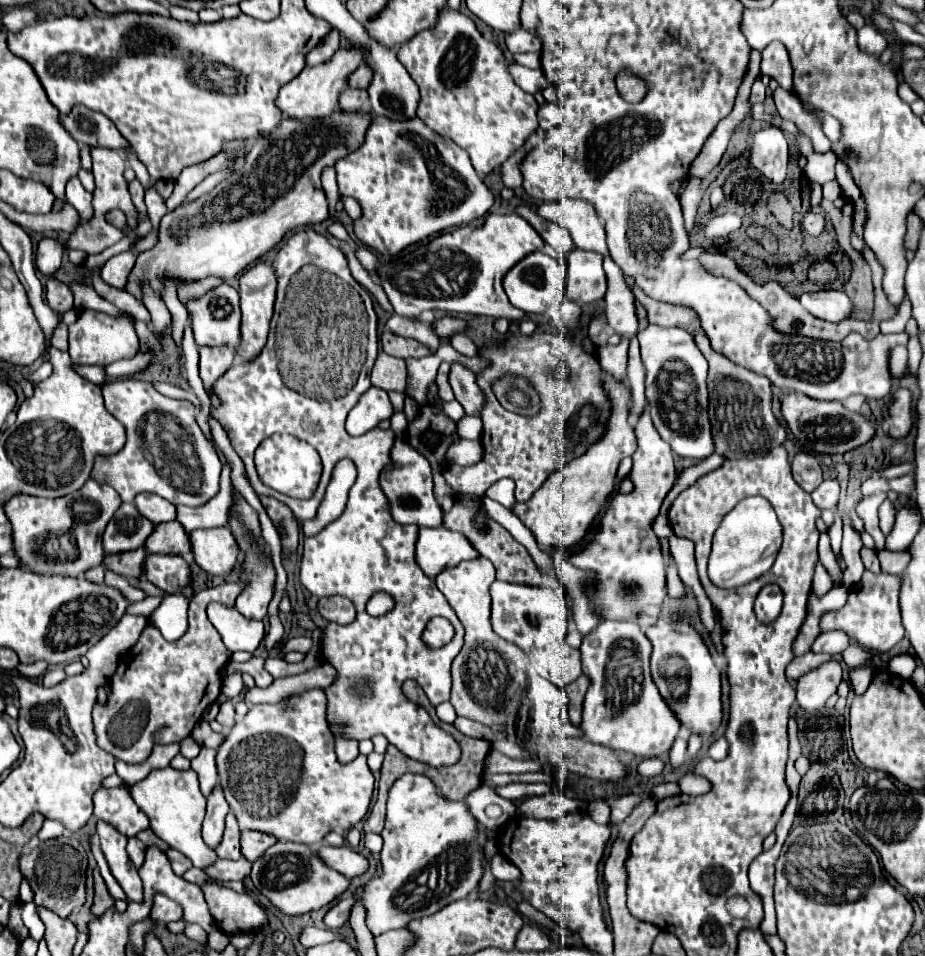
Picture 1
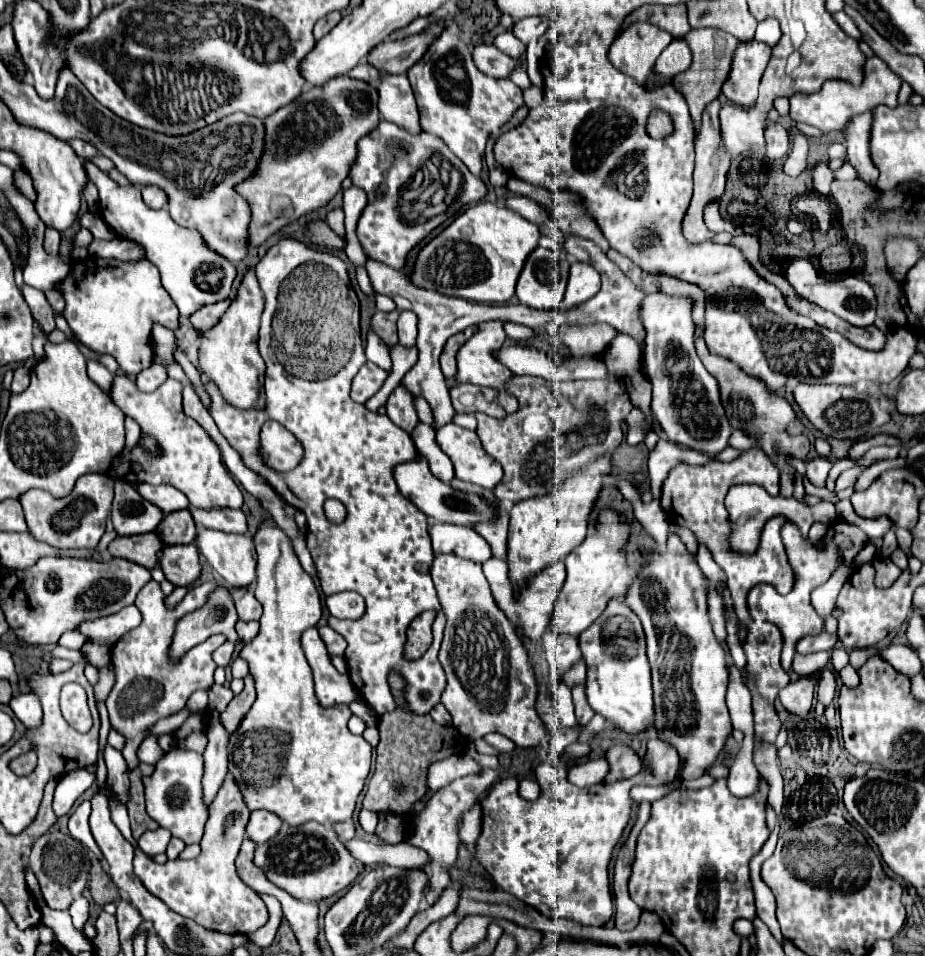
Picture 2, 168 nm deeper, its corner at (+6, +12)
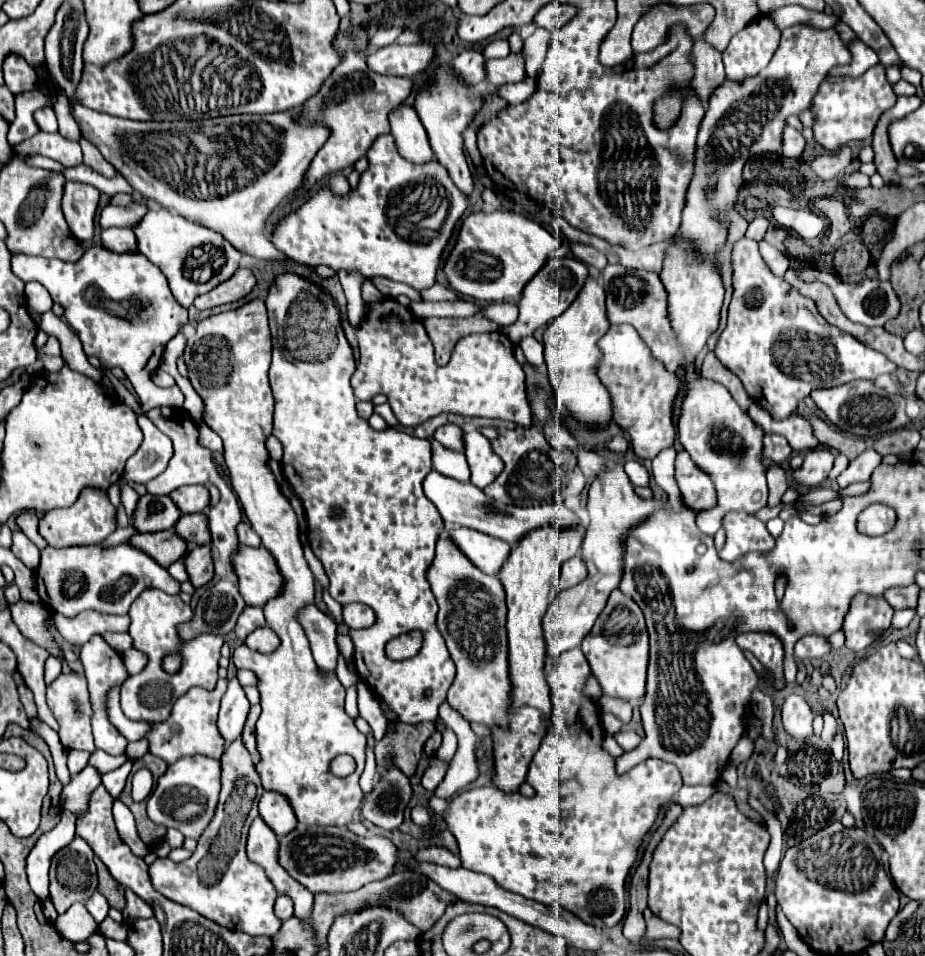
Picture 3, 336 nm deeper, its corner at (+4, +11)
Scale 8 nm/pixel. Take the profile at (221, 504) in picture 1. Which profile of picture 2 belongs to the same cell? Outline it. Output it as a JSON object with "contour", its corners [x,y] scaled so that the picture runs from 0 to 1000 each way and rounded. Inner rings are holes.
{"contour":[[[203,531],[214,552],[231,552],[240,556],[266,559],[266,540],[262,533],[251,531],[229,531],[229,536],[221,536],[216,531]]]}

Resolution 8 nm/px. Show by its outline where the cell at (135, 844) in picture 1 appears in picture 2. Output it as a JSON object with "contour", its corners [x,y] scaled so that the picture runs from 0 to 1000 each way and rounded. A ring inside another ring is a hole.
{"contour":[[[244,812],[236,833],[227,843],[227,854],[218,874],[218,891],[210,900],[182,900],[179,904],[169,904],[151,887],[145,887],[145,912],[154,925],[173,939],[184,952],[195,958],[212,962],[216,969],[236,973],[242,977],[272,977],[290,964],[290,952],[283,939],[268,929],[255,914],[253,900],[264,879],[264,866],[270,847],[264,843],[255,818]]]}

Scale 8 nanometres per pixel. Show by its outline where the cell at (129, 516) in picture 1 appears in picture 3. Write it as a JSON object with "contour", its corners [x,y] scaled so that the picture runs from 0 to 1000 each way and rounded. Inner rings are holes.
{"contour":[[[156,518],[149,526],[143,549],[151,558],[177,555],[177,553],[186,553],[195,541],[197,541],[197,535],[188,528],[188,524],[184,520]]]}

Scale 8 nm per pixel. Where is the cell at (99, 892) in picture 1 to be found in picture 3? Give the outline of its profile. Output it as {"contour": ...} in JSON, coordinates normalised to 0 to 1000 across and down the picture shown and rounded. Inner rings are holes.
{"contour":[[[104,899],[104,907],[106,907],[106,922],[108,922],[108,924],[106,924],[106,930],[108,930],[108,934],[117,940],[119,949],[132,953],[132,951],[136,949],[134,928],[130,928],[130,926],[123,922],[123,917],[119,917],[119,911],[115,909],[115,905],[112,905],[108,899]]]}

